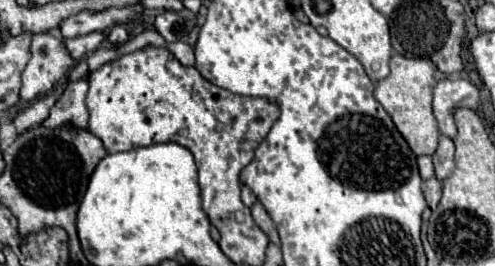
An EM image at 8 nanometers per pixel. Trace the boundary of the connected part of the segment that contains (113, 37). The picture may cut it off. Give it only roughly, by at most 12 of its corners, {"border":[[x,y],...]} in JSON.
{"border":[[122,25],[110,29],[106,37],[112,45],[128,41],[128,33]]}

